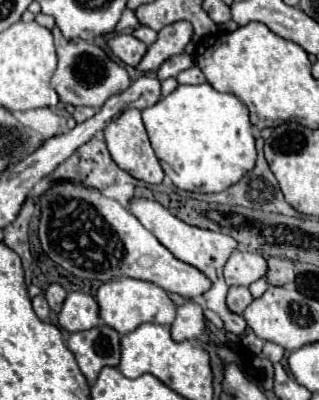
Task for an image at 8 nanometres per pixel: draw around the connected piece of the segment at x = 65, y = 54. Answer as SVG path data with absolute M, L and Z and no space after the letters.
M53 28L51 32L55 36L55 48L57 48L57 58L59 58L57 70L51 78L51 86L65 104L101 108L105 100L129 88L131 80L125 68L113 62L99 46L85 40L65 40L59 28Z

